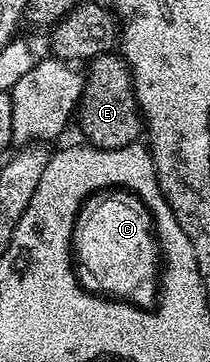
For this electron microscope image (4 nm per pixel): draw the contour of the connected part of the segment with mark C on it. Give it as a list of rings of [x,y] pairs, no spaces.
[[[109,188],[90,195],[74,223],[72,257],[78,281],[86,291],[151,308],[158,296],[160,249],[150,211],[135,192]]]

